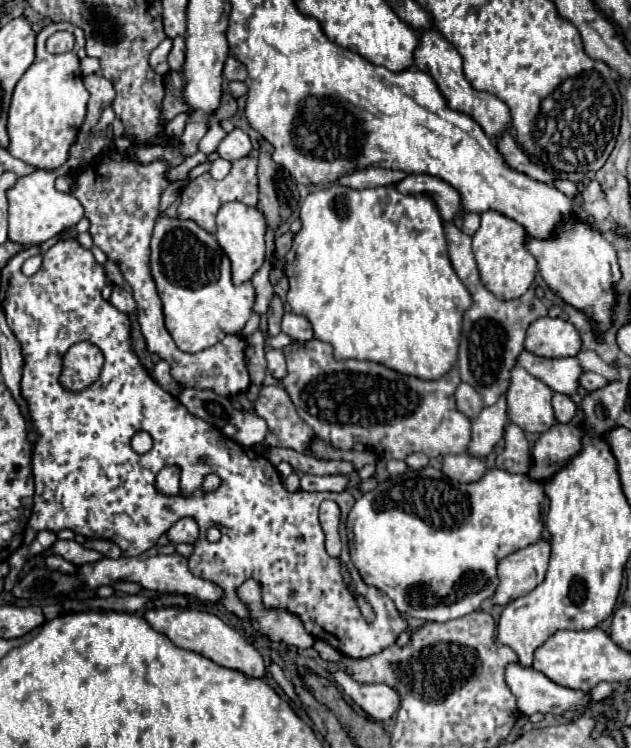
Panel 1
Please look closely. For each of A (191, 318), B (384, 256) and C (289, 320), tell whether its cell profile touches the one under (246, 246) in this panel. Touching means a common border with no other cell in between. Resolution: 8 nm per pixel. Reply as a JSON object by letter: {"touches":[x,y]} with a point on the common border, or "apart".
{"A":{"touches":[230,262]},"B":"apart","C":"apart"}

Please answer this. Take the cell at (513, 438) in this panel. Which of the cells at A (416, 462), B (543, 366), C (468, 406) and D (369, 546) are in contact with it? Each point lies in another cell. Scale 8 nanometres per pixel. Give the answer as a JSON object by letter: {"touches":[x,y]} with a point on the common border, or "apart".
{"A":"apart","B":"apart","C":"apart","D":{"touches":[508,470]}}

